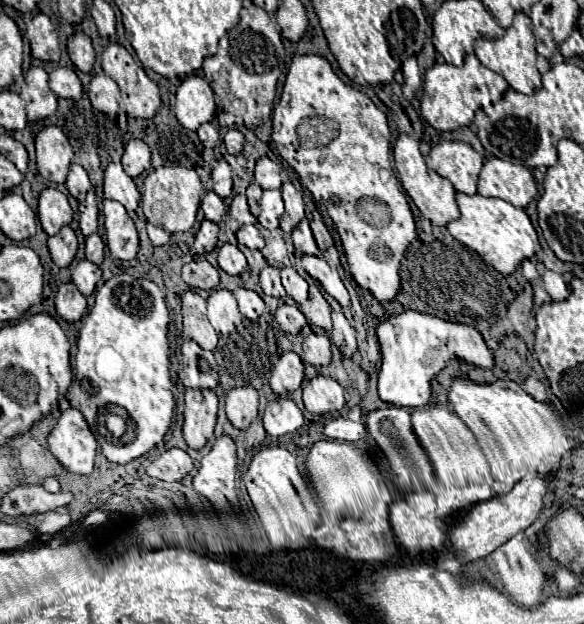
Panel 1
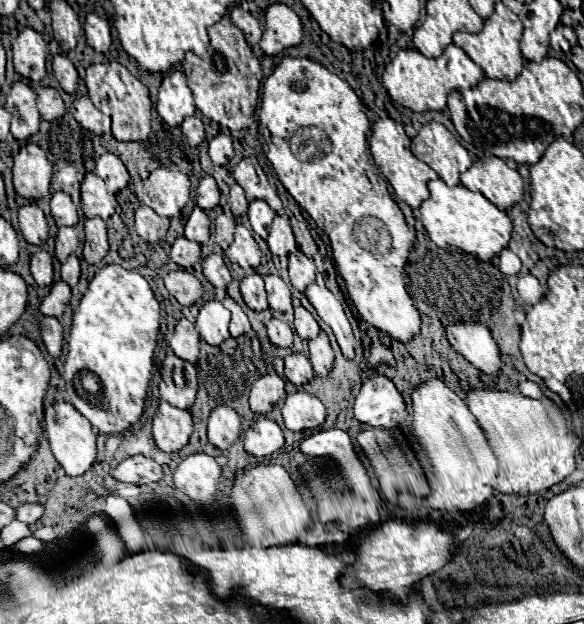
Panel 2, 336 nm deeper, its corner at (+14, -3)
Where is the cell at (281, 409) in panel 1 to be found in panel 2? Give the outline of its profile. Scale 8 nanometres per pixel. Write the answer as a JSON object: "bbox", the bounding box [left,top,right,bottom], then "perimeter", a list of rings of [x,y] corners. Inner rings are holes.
{"bbox":[245,416,283,458],"perimeter":[[[259,416],[245,432],[245,450],[257,458],[269,456],[283,446],[283,430],[275,420]]]}

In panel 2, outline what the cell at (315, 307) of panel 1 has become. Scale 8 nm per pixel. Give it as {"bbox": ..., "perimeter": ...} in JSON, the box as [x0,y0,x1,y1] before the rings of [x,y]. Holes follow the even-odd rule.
{"bbox":[293,306,319,340],"perimeter":[[[303,306],[295,308],[295,322],[293,324],[295,324],[295,332],[303,340],[311,340],[311,338],[315,338],[319,334],[319,324],[317,324],[315,316],[309,310],[305,310]]]}

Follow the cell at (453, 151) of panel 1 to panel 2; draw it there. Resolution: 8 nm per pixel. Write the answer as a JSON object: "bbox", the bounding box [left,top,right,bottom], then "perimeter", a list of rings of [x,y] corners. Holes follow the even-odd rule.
{"bbox":[411,122,471,186],"perimeter":[[[429,122],[419,130],[411,140],[411,152],[433,168],[447,186],[457,186],[461,172],[471,166],[469,152],[443,124],[437,122]]]}

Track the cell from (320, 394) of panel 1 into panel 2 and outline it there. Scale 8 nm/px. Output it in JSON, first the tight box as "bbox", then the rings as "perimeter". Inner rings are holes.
{"bbox":[283,390,325,430],"perimeter":[[[297,390],[295,394],[285,398],[283,404],[283,420],[289,430],[309,430],[317,428],[325,422],[325,406],[323,402],[309,392]]]}

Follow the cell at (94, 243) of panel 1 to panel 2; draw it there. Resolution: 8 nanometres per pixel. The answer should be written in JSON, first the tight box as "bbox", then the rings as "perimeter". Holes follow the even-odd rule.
{"bbox":[61,254,79,286],"perimeter":[[[73,254],[67,262],[61,266],[61,280],[65,280],[69,286],[75,286],[79,280],[79,258]]]}

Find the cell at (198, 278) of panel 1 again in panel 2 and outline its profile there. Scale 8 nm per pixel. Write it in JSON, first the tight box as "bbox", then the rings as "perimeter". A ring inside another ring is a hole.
{"bbox":[165,270,203,306],"perimeter":[[[175,270],[175,272],[169,272],[165,276],[165,288],[169,290],[171,296],[177,298],[179,304],[183,306],[191,306],[195,304],[201,294],[203,294],[203,286],[201,282],[189,274],[187,270]]]}

